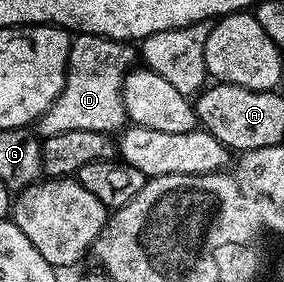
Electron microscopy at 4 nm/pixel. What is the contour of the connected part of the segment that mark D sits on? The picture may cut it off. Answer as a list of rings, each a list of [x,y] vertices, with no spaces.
[[[96,33],[72,36],[71,59],[63,90],[39,118],[38,132],[46,135],[84,129],[111,135],[120,130],[125,123],[123,77],[133,65],[131,47],[126,41],[115,41],[111,37],[102,37]]]

